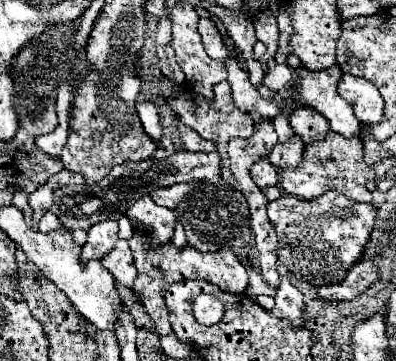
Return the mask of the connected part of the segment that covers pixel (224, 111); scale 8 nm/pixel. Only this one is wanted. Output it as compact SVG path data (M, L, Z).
M162 79L160 81L160 87L166 95L166 101L168 105L172 107L172 111L180 117L180 121L184 121L190 129L198 131L204 139L212 141L212 143L228 143L230 139L234 137L240 137L240 139L248 139L252 133L254 133L254 121L250 115L242 113L234 101L232 101L232 89L230 89L230 83L228 81L222 81L214 87L214 99L204 99L196 93L176 93L176 87L168 81L168 79Z

